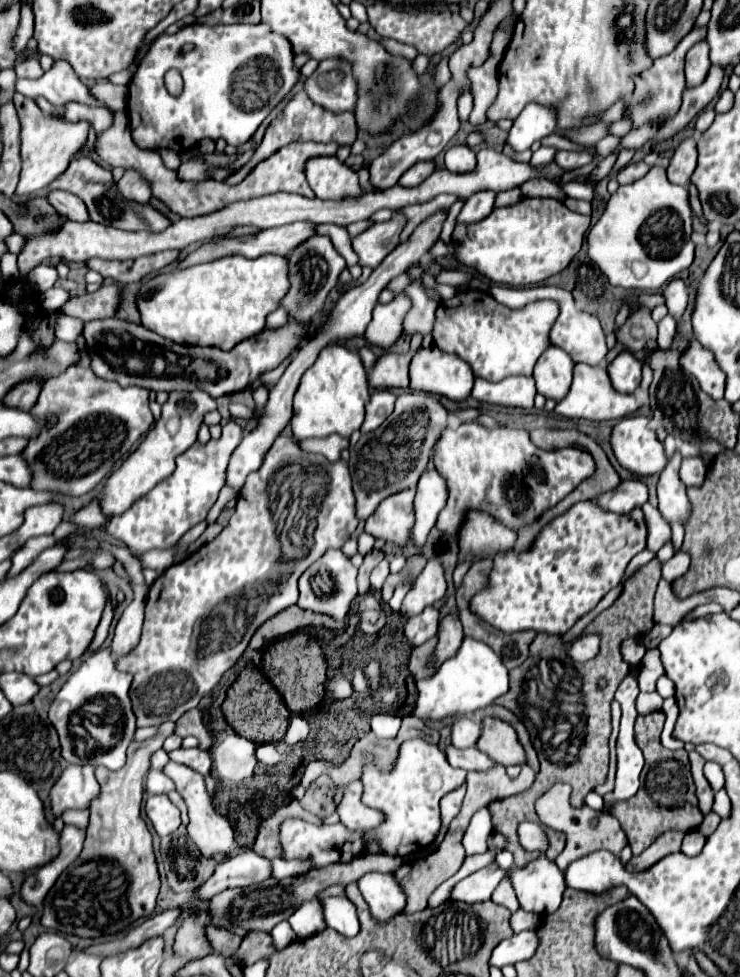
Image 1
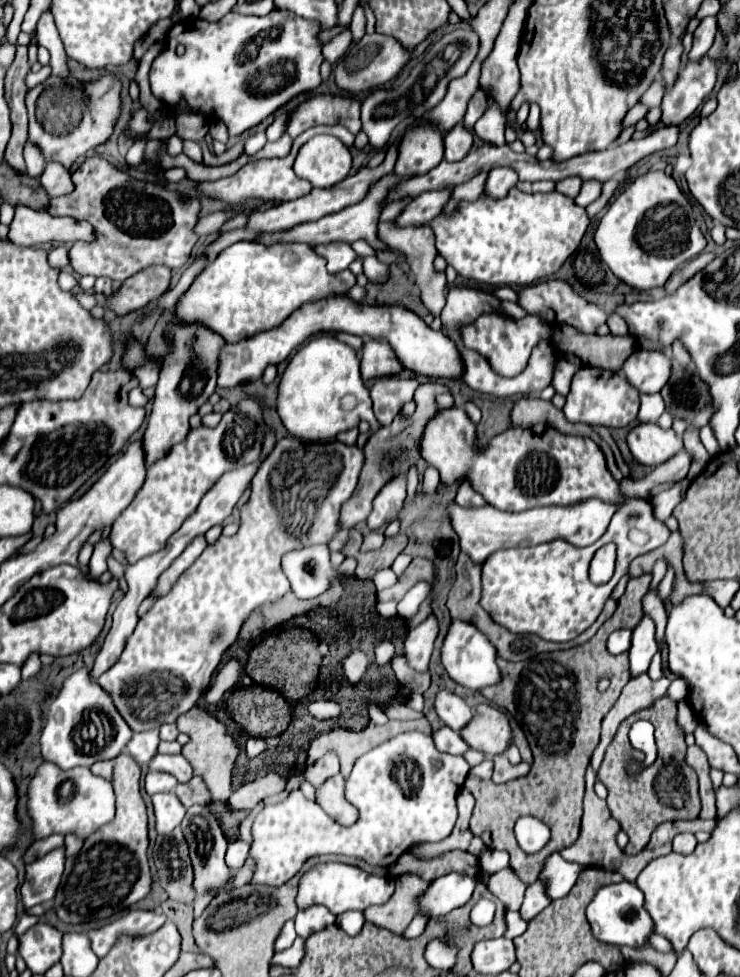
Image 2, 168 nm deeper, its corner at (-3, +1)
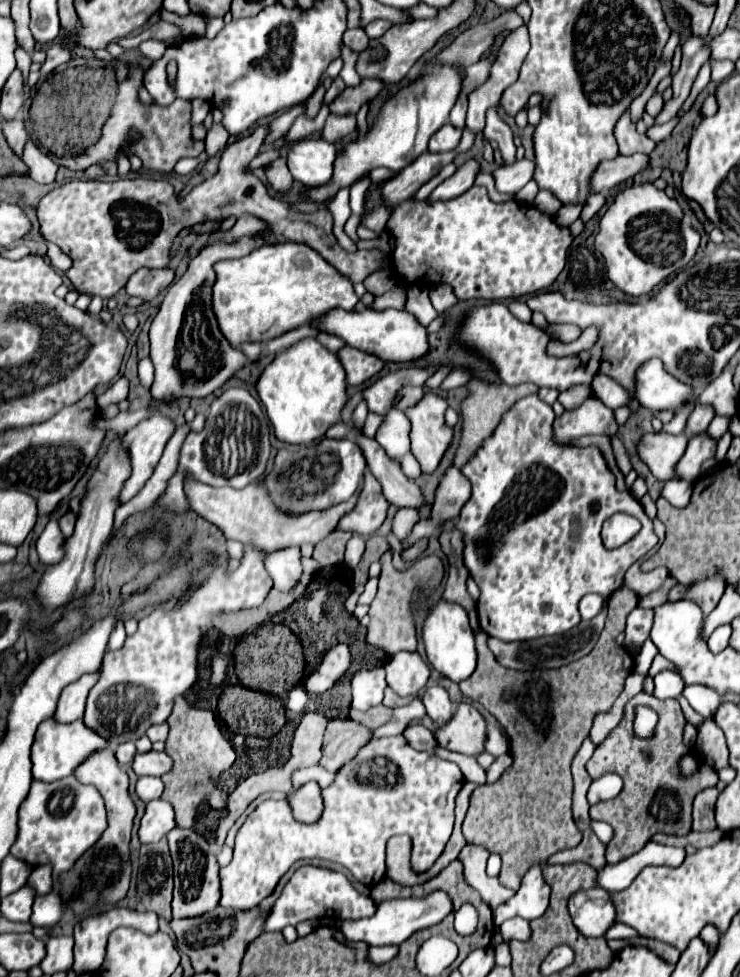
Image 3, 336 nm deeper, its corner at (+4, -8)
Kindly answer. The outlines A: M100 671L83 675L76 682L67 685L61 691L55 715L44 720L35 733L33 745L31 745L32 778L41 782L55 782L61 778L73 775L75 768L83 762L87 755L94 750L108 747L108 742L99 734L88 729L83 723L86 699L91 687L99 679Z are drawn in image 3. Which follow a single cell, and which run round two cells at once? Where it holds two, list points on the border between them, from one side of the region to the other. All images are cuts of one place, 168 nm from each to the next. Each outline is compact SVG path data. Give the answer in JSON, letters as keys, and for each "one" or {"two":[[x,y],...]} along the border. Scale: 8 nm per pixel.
{"A":{"two":[[52,718],[63,724],[81,719]]}}

